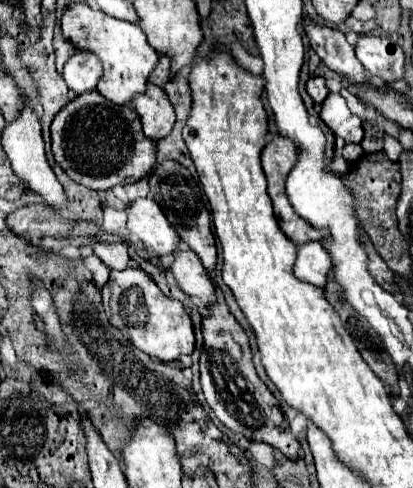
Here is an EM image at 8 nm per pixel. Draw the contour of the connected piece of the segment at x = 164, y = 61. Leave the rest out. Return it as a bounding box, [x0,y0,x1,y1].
[149,56,171,86]

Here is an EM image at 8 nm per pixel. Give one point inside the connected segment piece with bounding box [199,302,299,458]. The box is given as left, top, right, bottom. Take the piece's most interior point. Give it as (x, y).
(240, 400)

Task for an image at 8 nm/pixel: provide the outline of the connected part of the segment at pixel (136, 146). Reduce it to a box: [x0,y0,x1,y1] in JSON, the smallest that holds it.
[51,90,155,190]

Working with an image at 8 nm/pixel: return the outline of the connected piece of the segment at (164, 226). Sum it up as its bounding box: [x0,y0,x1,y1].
[127,198,179,256]

